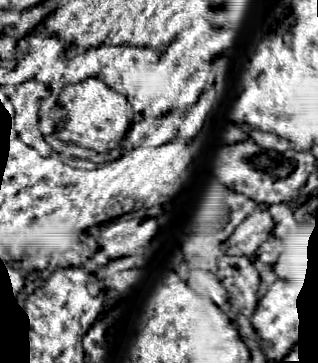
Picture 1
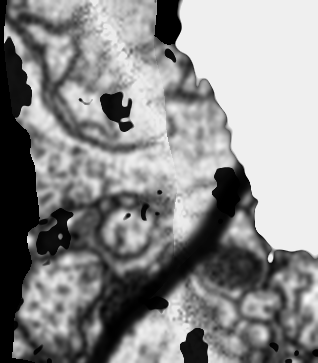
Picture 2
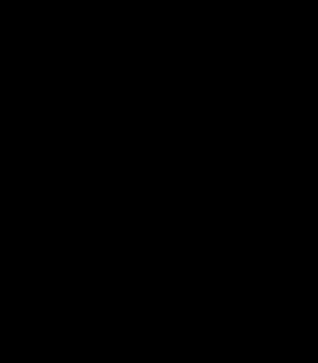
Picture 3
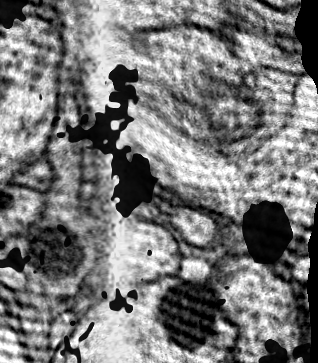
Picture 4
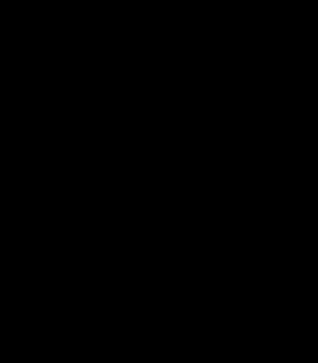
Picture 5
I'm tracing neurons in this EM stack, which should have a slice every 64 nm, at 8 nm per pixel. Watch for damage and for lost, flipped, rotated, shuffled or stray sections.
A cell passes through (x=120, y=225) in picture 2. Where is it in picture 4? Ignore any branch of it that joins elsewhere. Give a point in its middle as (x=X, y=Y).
(x=192, y=224)

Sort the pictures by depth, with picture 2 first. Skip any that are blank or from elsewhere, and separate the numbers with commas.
2, 1, 4

